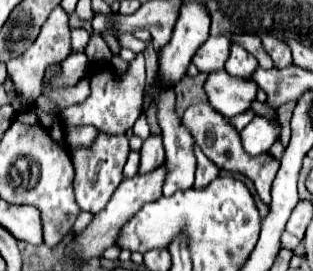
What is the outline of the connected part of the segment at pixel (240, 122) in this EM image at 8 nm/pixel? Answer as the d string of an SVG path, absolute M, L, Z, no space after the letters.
M249 109L248 111L241 113L232 119L228 119L228 123L230 123L232 127L235 127L237 132L240 133L241 130L251 121L254 116L254 111L252 109Z

